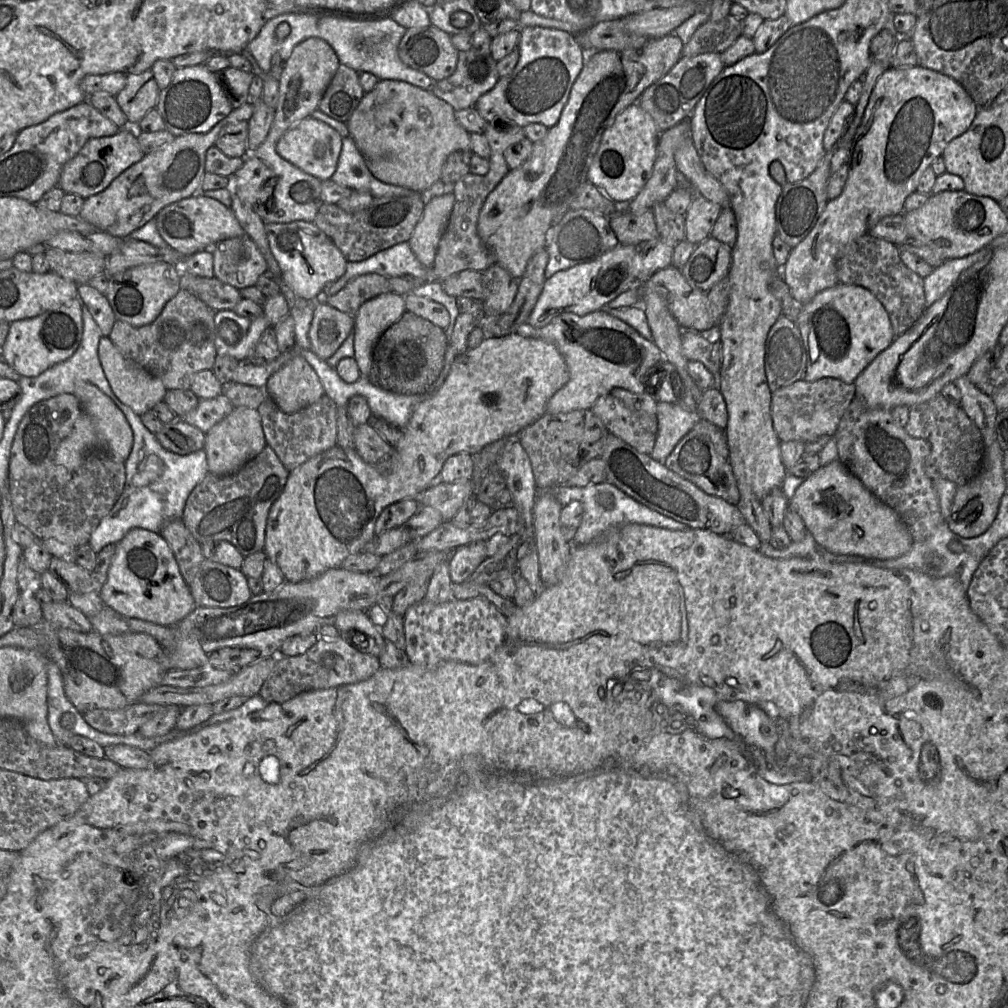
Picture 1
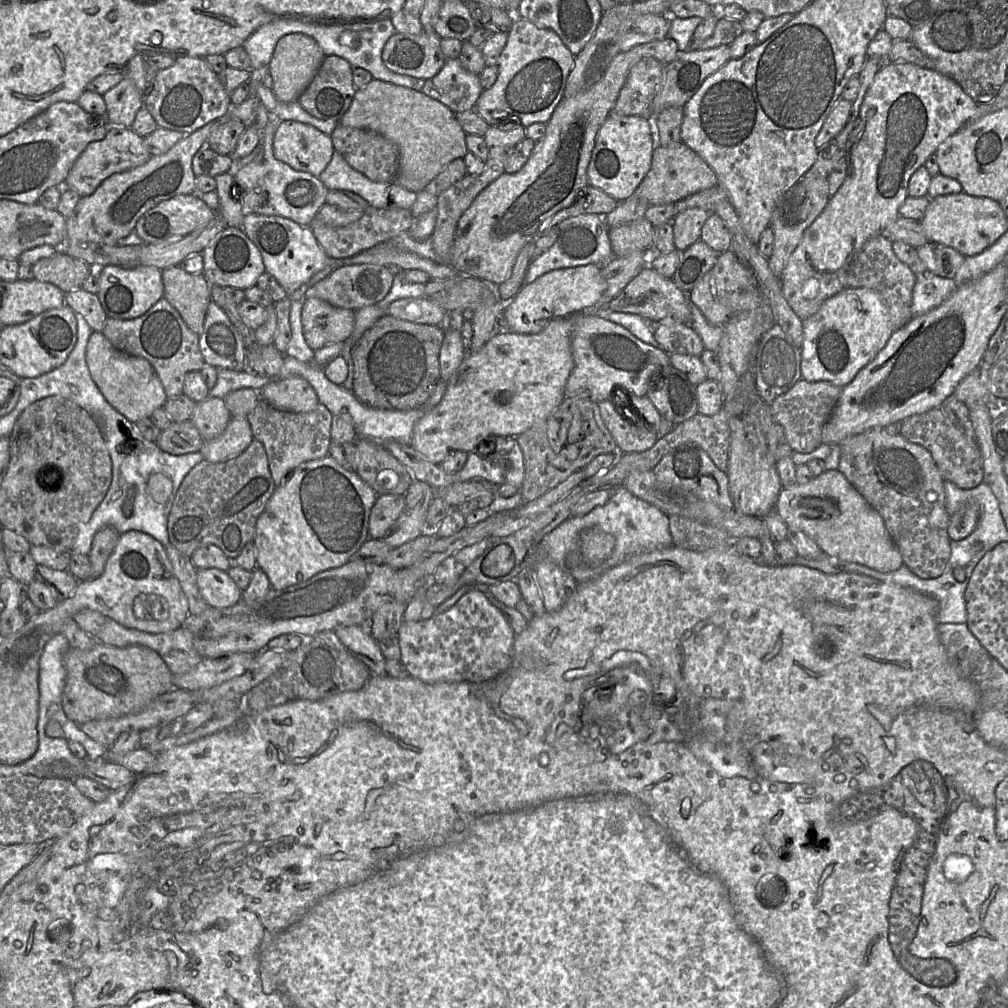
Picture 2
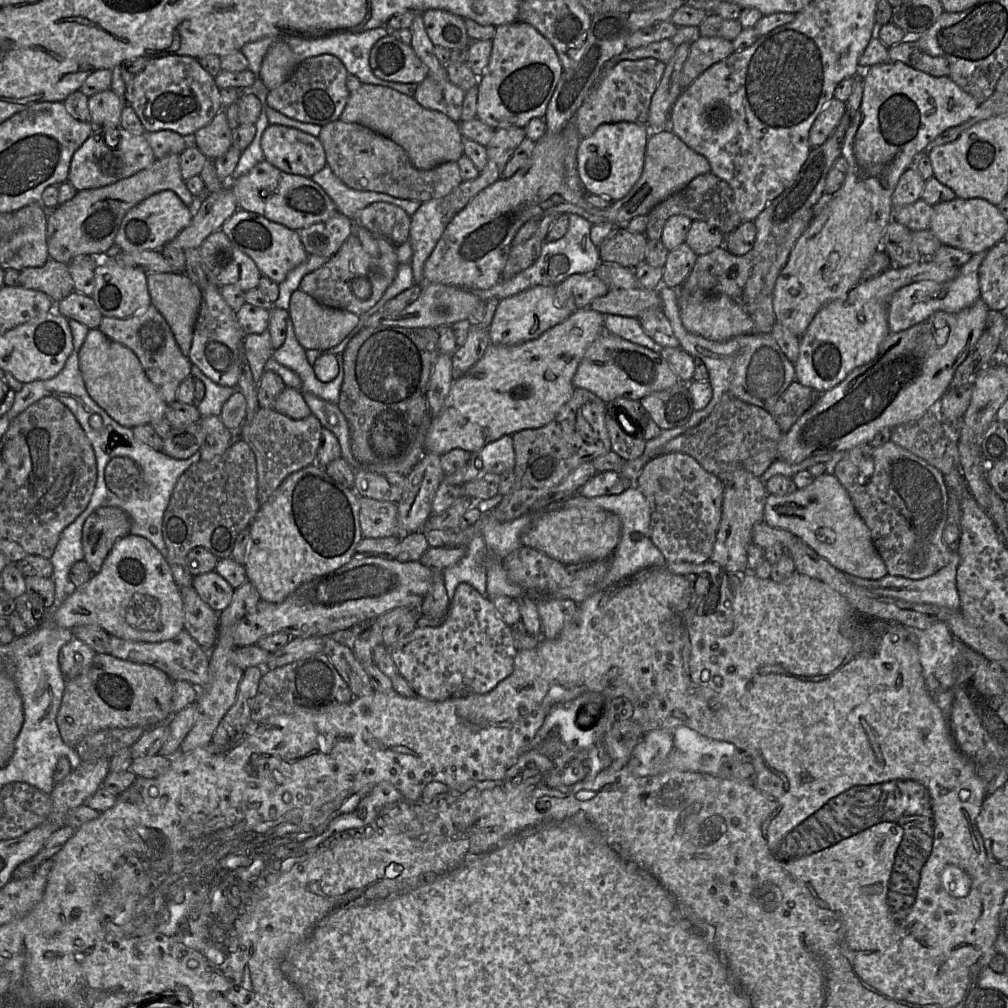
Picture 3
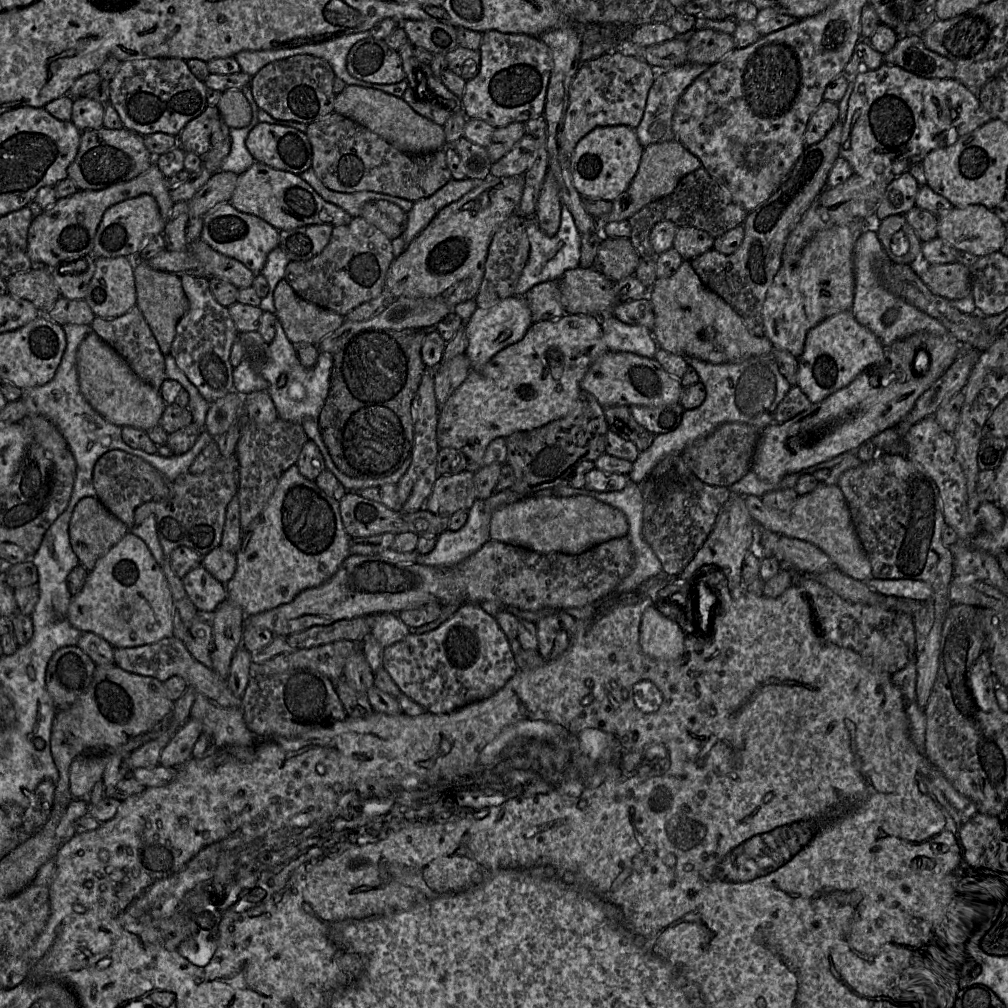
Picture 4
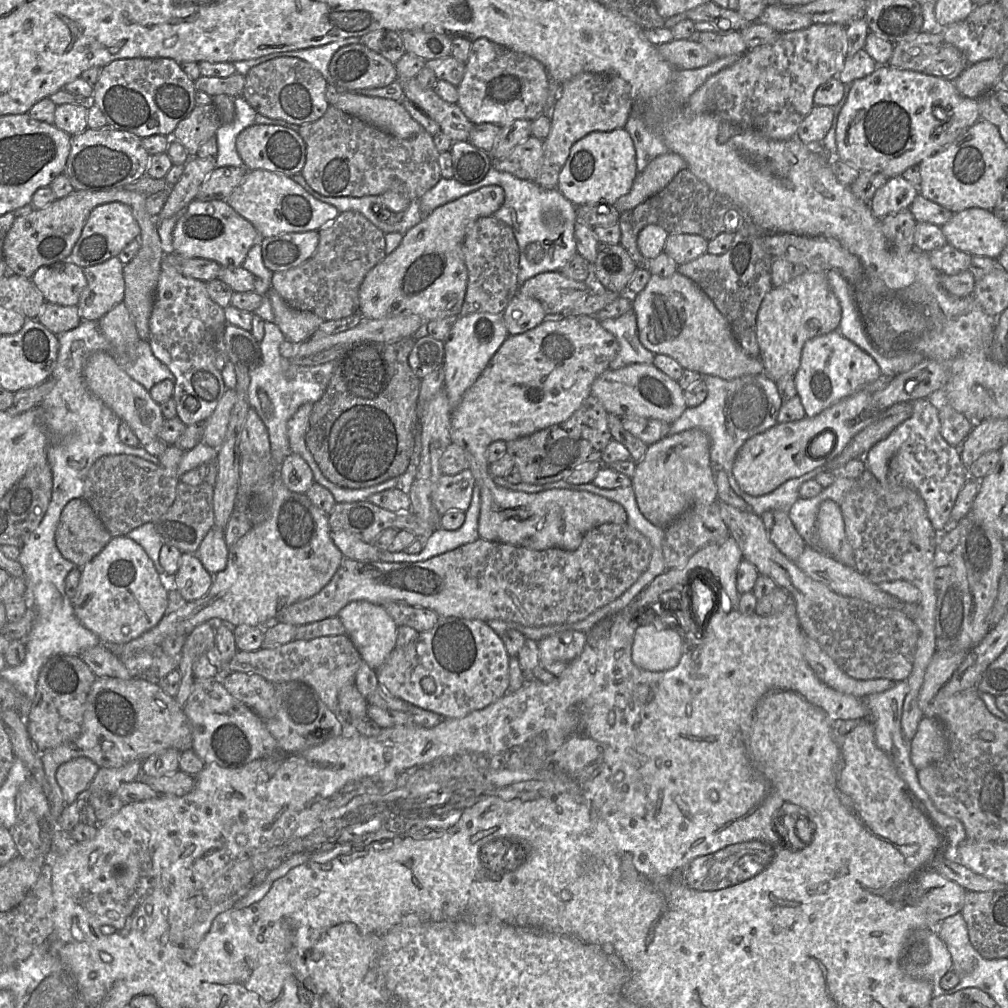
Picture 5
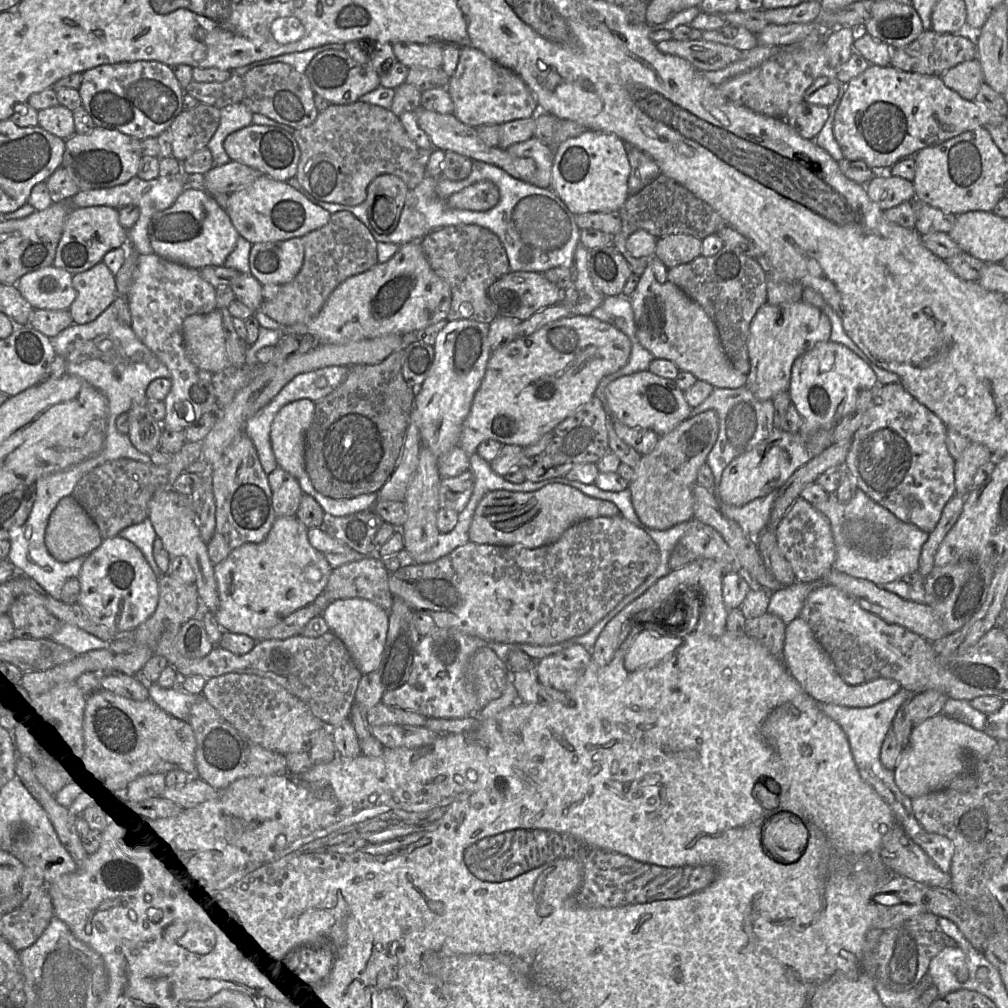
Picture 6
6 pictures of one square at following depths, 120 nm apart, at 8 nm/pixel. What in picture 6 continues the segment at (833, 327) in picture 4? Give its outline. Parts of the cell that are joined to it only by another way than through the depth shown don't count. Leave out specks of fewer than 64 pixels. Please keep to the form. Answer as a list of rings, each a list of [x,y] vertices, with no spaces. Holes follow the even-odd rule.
[[[827,340],[817,343],[801,354],[793,363],[789,395],[801,416],[801,435],[813,435],[818,430],[833,430],[850,414],[859,396],[878,384],[871,367],[848,347]]]

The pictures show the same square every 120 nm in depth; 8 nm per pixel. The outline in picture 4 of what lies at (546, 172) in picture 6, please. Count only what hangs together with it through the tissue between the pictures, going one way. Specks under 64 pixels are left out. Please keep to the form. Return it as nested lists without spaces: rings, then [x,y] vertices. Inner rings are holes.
[[[525,134],[506,155],[491,164],[490,175],[509,177],[524,174],[532,164],[536,147],[537,139]]]

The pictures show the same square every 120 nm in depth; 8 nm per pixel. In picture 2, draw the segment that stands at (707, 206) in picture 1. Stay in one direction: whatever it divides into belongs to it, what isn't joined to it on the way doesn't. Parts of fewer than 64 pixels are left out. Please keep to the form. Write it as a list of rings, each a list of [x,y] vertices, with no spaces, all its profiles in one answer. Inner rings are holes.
[[[689,208],[674,217],[672,225],[676,250],[683,251],[700,240],[702,227],[710,214],[700,208]]]

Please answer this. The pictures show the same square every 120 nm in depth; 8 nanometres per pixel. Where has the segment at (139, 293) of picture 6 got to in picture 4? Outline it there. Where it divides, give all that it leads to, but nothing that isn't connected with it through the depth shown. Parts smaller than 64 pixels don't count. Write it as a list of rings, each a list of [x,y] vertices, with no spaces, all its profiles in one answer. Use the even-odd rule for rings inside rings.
[[[182,275],[180,279],[189,308],[176,326],[170,355],[201,396],[207,402],[213,403],[234,390],[234,367],[230,361],[230,354],[238,330],[228,308],[214,298],[208,278]]]

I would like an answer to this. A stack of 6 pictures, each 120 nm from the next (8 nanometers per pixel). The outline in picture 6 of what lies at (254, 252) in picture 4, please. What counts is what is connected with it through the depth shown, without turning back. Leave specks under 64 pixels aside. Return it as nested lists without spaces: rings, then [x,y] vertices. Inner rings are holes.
[[[197,184],[186,186],[172,206],[153,215],[149,223],[148,234],[155,254],[196,270],[209,265],[224,265],[240,236],[226,210],[215,201],[212,195]]]

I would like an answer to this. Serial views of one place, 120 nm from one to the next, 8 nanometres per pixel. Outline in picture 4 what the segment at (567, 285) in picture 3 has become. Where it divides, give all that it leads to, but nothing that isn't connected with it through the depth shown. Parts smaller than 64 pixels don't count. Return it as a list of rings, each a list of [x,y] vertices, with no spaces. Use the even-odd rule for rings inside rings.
[[[558,281],[539,283],[527,291],[524,298],[530,308],[533,323],[555,320],[566,314],[561,304]]]

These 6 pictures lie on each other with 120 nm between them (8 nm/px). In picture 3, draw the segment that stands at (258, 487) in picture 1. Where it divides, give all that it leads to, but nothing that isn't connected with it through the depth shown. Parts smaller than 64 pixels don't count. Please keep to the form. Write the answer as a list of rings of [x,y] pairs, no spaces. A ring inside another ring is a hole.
[[[235,438],[228,449],[213,460],[192,464],[178,478],[161,530],[167,547],[166,561],[180,591],[191,587],[194,577],[186,565],[187,554],[195,547],[202,547],[218,559],[230,558],[237,535],[249,528],[260,508],[256,458],[241,438]]]

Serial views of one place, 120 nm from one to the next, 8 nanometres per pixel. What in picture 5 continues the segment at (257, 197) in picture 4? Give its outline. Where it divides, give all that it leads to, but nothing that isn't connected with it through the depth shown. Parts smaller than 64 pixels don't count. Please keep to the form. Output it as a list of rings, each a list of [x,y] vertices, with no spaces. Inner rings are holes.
[[[262,169],[249,170],[243,182],[229,195],[226,201],[255,227],[261,238],[291,232],[320,230],[340,214],[337,208],[314,198],[291,177]]]

